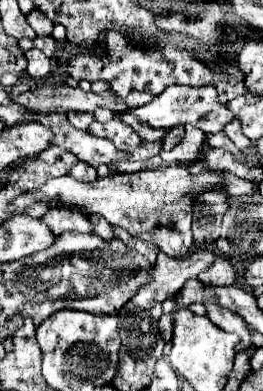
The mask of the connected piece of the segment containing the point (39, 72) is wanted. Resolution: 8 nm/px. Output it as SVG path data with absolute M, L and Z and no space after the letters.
M33 48L25 52L26 59L28 61L27 74L34 80L42 80L46 78L52 68L50 68L50 58L46 58L42 51L37 48Z

